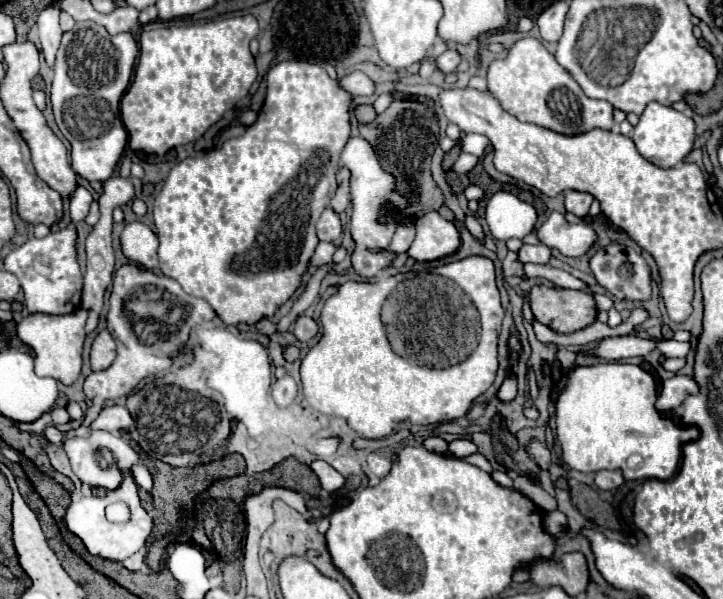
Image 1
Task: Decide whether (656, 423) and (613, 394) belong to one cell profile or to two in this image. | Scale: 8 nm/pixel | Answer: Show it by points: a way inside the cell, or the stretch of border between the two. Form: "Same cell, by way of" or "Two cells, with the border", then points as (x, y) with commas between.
Same cell, by way of (628, 417)

